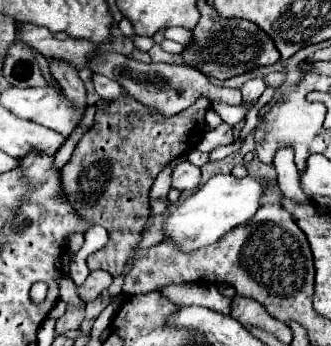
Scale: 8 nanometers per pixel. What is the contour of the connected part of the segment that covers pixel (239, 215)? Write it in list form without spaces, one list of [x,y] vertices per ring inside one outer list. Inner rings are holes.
[[[215,174],[193,196],[183,200],[183,204],[165,220],[165,234],[185,252],[213,244],[231,228],[253,218],[259,210],[261,196],[275,186],[277,184],[271,178],[259,178],[255,174],[247,174],[243,178],[235,178],[233,174]]]

